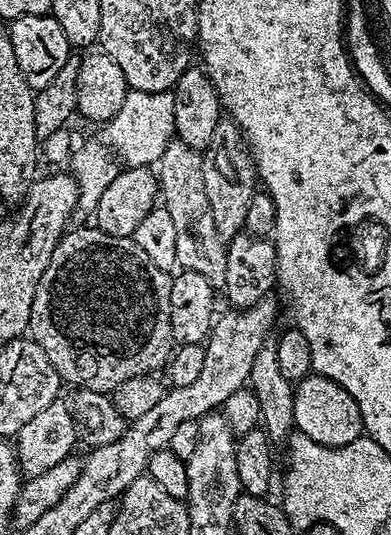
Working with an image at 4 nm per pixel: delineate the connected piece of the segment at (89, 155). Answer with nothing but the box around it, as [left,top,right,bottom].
[74,89,177,207]

